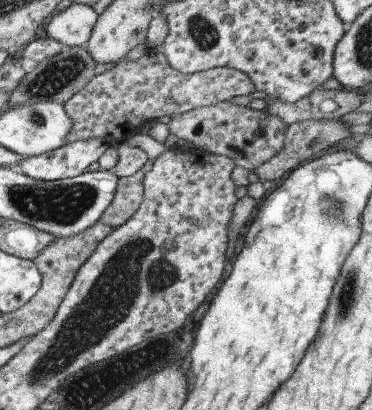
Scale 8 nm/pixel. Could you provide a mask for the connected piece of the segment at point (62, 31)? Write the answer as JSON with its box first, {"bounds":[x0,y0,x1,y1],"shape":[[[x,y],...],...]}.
{"bounds":[47,3,98,47],"shape":[[[72,3],[51,18],[47,36],[66,47],[82,47],[92,34],[98,13],[86,4]]]}

